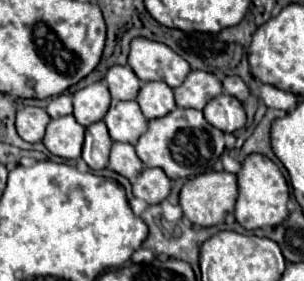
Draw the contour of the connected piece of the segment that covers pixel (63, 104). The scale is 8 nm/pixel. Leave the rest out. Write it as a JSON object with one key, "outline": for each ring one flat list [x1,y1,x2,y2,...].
{"outline":[[59,94,55,98,51,98,49,106,47,106,47,114,51,118,59,118,59,116,67,116,73,112,73,106,71,106,71,96,69,94]]}

